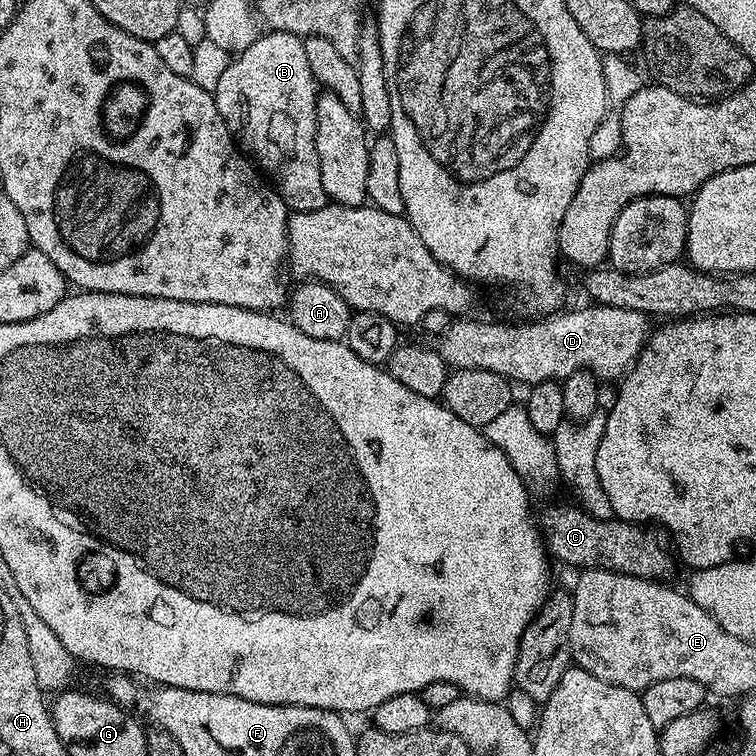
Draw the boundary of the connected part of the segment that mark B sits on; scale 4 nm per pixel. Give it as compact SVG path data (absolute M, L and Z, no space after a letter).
M265 31L245 52L230 60L218 79L214 95L218 114L222 114L228 129L238 134L243 151L270 177L285 206L292 212L322 210L322 206L329 203L329 198L322 186L316 149L318 85L310 70L310 58L306 58L304 40L289 32Z

